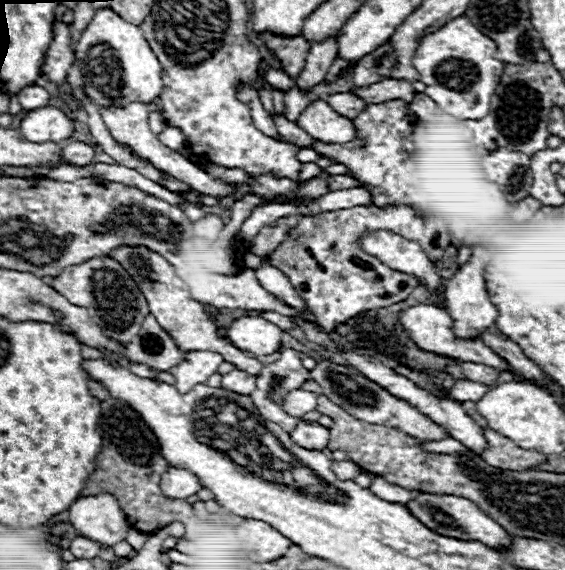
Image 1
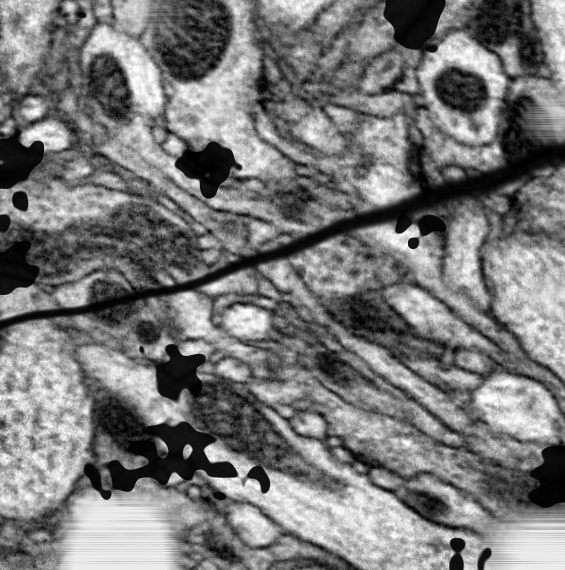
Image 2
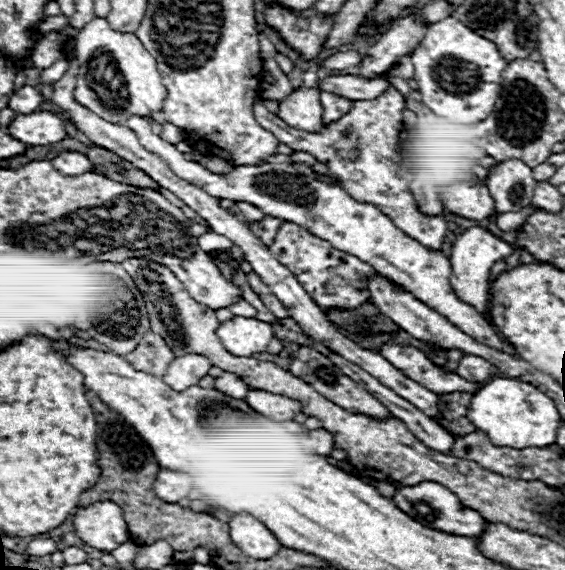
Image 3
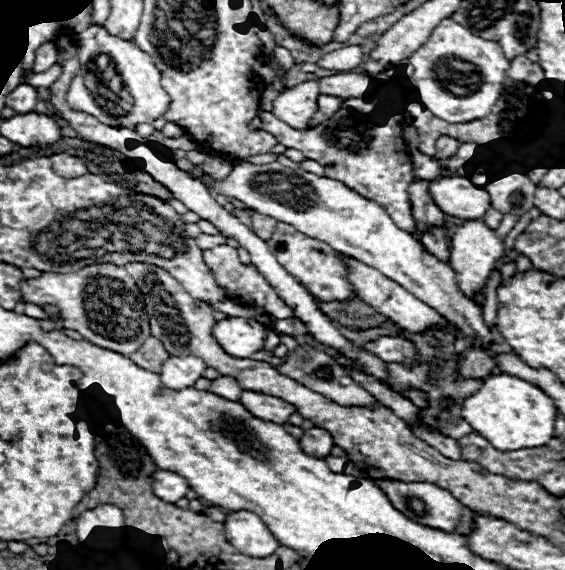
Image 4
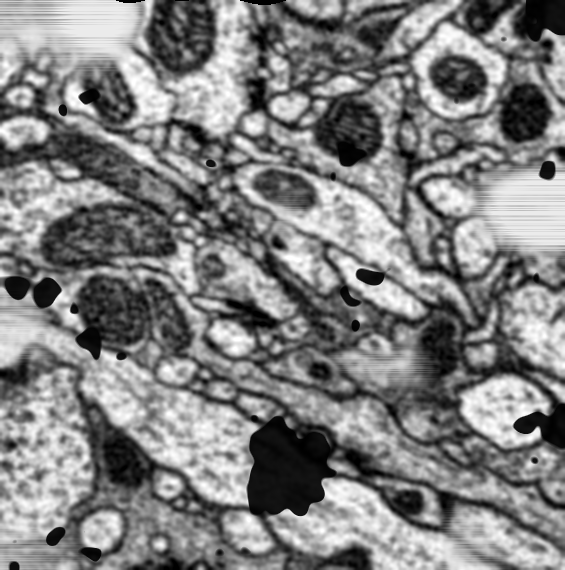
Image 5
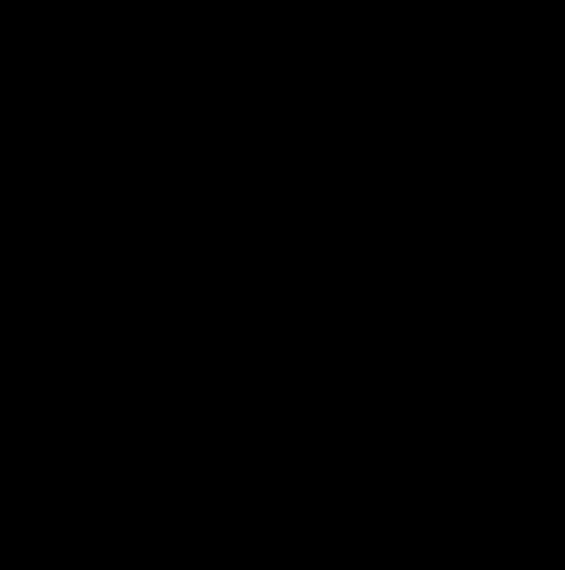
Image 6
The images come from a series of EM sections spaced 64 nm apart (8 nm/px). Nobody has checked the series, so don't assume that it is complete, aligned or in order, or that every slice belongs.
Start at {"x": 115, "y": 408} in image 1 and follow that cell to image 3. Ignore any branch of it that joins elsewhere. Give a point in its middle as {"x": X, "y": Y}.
{"x": 129, "y": 470}

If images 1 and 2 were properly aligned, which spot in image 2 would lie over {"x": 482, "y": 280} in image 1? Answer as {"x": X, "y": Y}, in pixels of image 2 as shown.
{"x": 476, "y": 259}

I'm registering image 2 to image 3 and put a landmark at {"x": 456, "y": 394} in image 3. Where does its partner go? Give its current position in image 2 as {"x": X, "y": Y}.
{"x": 453, "y": 385}

